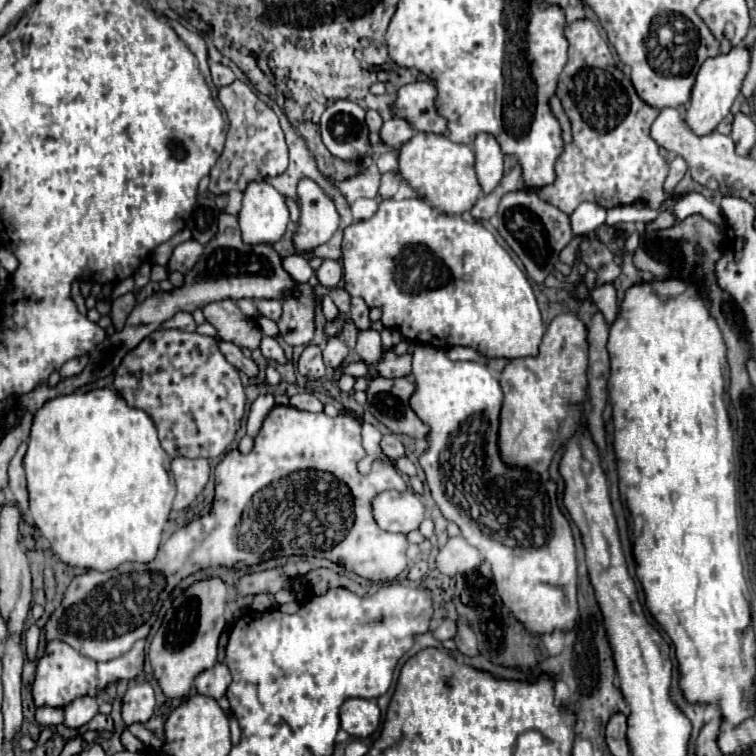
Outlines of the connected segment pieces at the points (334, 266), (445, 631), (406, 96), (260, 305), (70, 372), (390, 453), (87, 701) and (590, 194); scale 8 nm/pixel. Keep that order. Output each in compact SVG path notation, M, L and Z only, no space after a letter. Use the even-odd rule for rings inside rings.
M324 260L322 266L316 270L316 276L318 276L322 286L334 288L340 282L340 278L342 278L342 266L340 266L340 262Z
M444 620L436 630L434 630L434 636L444 642L444 640L450 640L456 636L456 630L458 630L458 624L454 620Z
M430 80L404 84L392 104L396 118L404 118L418 132L446 134L446 120L434 108L436 86Z
M254 300L254 306L256 310L266 316L266 318L272 318L272 320L278 320L280 318L280 302L278 300Z
M80 356L80 358L72 358L72 360L68 360L68 362L60 368L60 376L62 376L62 378L68 378L68 376L76 376L76 374L80 374L80 372L84 370L86 362L88 362L88 356Z
M386 434L382 436L382 442L380 442L380 448L382 452L390 458L390 460L398 460L404 456L404 446L400 442L400 438L396 434Z
M80 696L80 698L72 700L64 708L64 712L66 712L64 724L68 728L80 728L80 726L90 722L98 714L98 698L94 698L94 696Z
M584 18L584 20L572 22L566 28L566 38L570 42L568 64L564 66L564 70L560 74L556 94L572 122L574 142L568 144L564 148L562 156L556 160L556 182L540 188L536 194L540 196L540 200L550 202L552 206L560 208L568 216L584 200L600 202L608 208L614 208L620 204L632 204L636 200L648 200L650 208L658 210L664 204L664 200L668 198L664 194L662 175L665 175L665 169L669 168L666 160L660 154L658 144L650 136L650 126L656 120L656 114L660 114L660 110L648 106L636 94L632 82L622 74L622 70L616 68L612 52L592 20Z

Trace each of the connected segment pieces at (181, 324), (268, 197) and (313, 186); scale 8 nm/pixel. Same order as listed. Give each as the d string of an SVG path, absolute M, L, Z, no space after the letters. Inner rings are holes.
M180 312L180 314L172 316L168 322L164 322L164 328L178 328L178 330L194 332L194 330L196 330L196 322L194 322L192 314L188 314L188 312Z
M250 182L238 212L242 238L248 244L274 244L290 222L284 196L268 182Z
M302 178L298 184L298 204L300 230L292 242L298 254L308 254L332 238L340 224L340 214L334 200L310 178Z

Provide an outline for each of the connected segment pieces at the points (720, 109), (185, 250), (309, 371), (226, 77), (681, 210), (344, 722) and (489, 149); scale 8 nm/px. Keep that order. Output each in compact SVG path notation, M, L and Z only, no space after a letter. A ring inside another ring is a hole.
M734 46L728 54L712 56L702 64L696 76L690 106L686 108L686 114L684 114L684 120L696 134L700 136L710 134L718 126L718 122L730 112L730 106L740 94L740 88L748 70L750 70L750 50L746 46Z
M186 240L182 244L178 244L168 260L168 270L176 270L176 272L182 272L186 274L188 270L192 270L192 266L198 262L200 254L202 254L202 244L196 242L196 240Z
M310 344L304 349L298 360L298 372L308 380L320 380L328 374L319 346Z
M212 62L212 64L210 64L210 72L212 72L212 82L216 84L216 88L228 86L228 84L232 84L232 82L236 80L234 72L232 72L228 66L224 66L224 64Z
M690 192L680 202L674 204L674 216L676 216L676 220L684 220L690 214L702 214L706 220L714 222L716 226L724 226L724 216L722 216L720 206L714 204L712 200L704 198L698 192Z
M348 698L340 706L340 726L354 738L368 738L380 724L380 708L376 700Z
M480 134L474 142L474 154L476 154L476 176L482 188L482 194L490 194L504 174L504 154L500 150L500 144L490 134Z

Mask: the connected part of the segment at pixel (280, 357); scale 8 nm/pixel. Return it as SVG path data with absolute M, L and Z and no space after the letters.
M264 336L264 338L262 338L260 350L262 350L264 358L270 358L270 360L274 360L274 362L278 362L278 364L286 362L286 356L284 356L282 348L280 348L278 342L276 342L274 338L270 338L270 336Z

